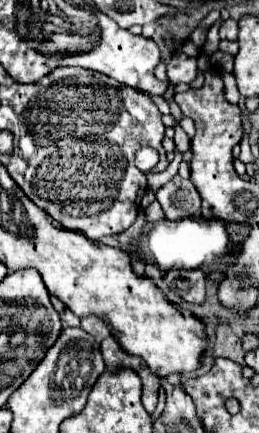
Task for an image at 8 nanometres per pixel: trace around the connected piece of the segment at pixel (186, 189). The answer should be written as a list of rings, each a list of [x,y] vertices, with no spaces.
[[[174,176],[166,186],[156,192],[156,200],[162,204],[162,210],[168,220],[182,220],[182,218],[196,218],[200,214],[200,196],[190,180]]]

